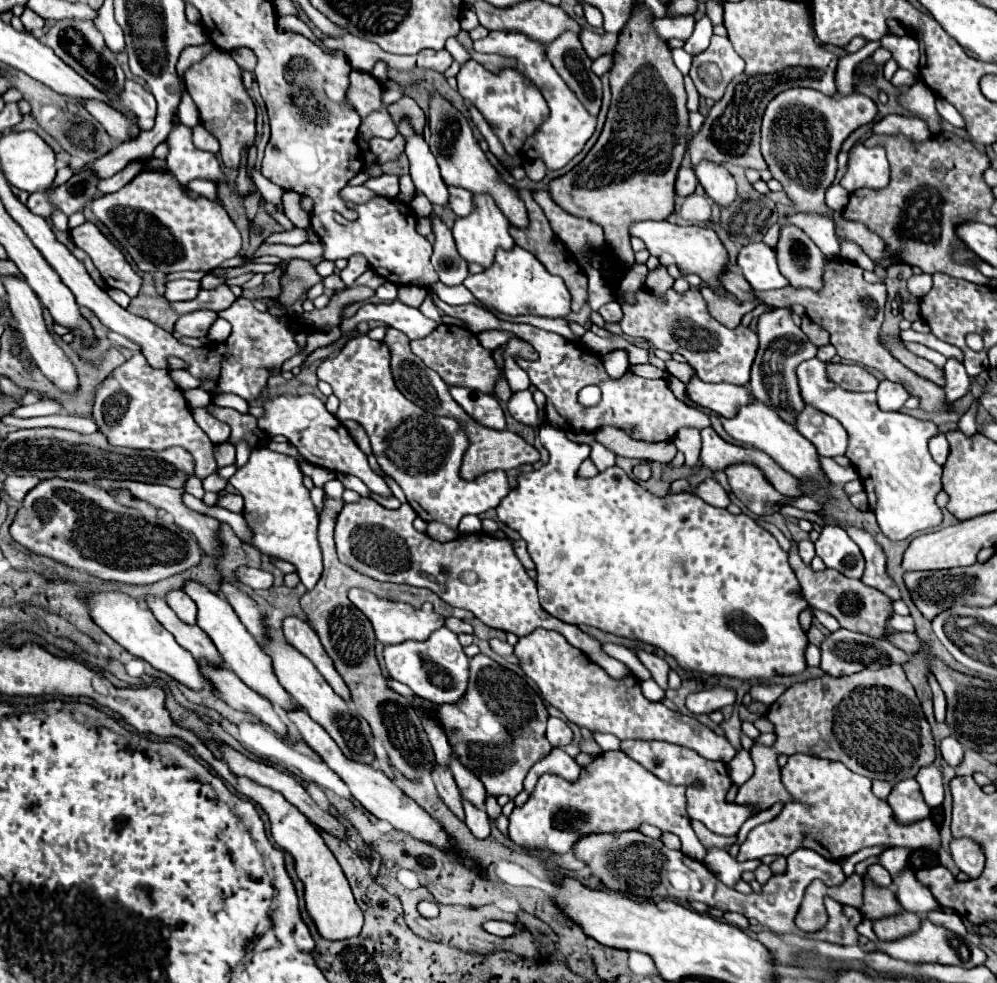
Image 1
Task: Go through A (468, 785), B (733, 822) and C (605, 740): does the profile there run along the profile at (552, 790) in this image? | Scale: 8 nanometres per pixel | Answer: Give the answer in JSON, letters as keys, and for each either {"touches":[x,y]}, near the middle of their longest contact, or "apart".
{"A":"apart","B":{"touches":[660,779]},"C":{"touches":[611,749]}}

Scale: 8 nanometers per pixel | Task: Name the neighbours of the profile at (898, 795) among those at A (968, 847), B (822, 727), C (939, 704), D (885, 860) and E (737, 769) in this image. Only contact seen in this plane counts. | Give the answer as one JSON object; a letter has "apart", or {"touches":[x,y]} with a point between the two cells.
{"A":"apart","B":{"touches":[902,780]},"C":"apart","D":"apart","E":"apart"}

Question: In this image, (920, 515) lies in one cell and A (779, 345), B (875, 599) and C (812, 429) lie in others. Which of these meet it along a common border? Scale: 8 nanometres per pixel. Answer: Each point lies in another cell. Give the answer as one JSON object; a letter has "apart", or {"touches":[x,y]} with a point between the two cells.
{"A":{"touches":[797,379]},"B":"apart","C":{"touches":[836,419]}}

